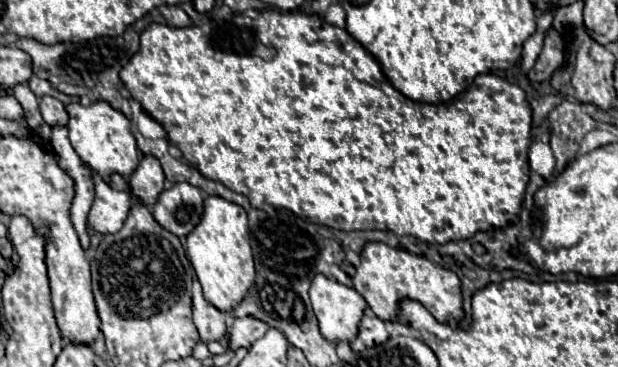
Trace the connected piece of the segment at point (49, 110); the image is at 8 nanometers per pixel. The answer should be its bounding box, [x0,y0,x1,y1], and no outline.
[40,96,68,126]

